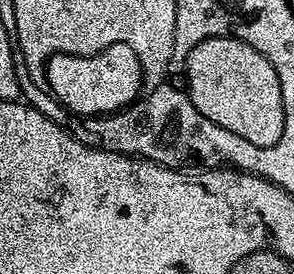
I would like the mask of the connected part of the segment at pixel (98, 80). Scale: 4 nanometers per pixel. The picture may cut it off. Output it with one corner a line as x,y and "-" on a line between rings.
122,41
107,42
107,45
90,52
71,52
67,49
51,50
40,61
45,71
48,90
63,106
79,115
109,115
111,111
131,102
143,83
143,71
133,47

